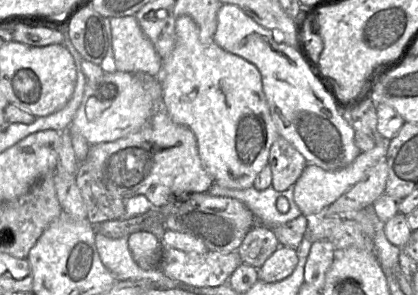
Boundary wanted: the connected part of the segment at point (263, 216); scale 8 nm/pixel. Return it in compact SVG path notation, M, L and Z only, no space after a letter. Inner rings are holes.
M213 183L209 193L215 196L237 199L252 211L257 224L274 229L291 220L294 220L302 213L294 201L294 186L283 192L276 191L272 186L265 190L257 190L255 187L247 189L231 189ZM279 197L285 197L289 202L289 210L281 213L276 206Z

